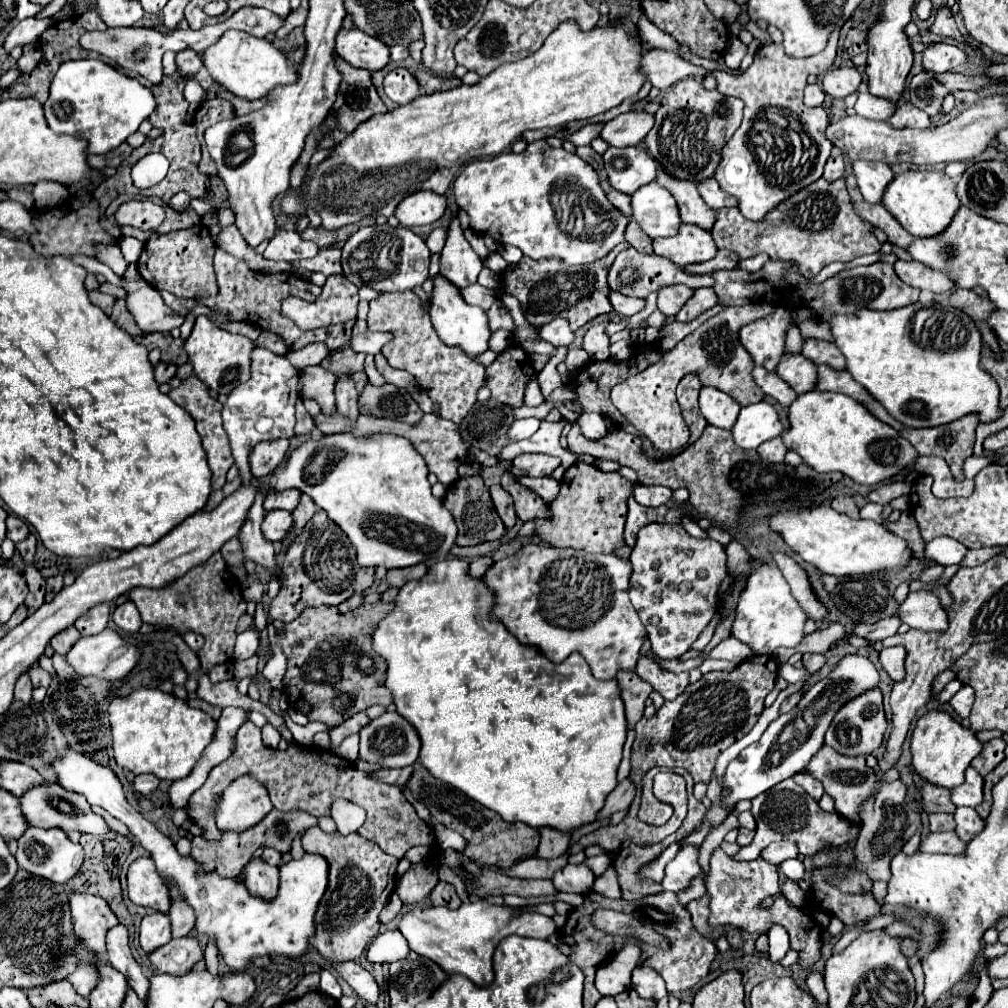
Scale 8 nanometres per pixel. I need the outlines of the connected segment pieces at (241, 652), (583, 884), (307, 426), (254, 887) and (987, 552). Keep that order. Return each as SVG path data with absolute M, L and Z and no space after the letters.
M249 627L245 633L239 633L235 651L233 651L233 663L239 663L239 661L255 655L257 643L259 643L259 633L255 627Z
M567 863L553 877L557 891L569 891L569 893L589 893L593 889L593 881L595 881L595 875L585 863L581 865Z
M299 399L295 403L297 407L297 425L295 425L295 435L303 435L303 433L311 433L315 429L315 423L313 423L313 417L305 411L303 407L303 399Z
M255 857L243 867L243 875L245 875L245 885L247 889L251 889L251 893L259 897L275 897L275 889L279 885L277 867L269 865L261 857Z
M981 547L981 549L969 549L967 551L967 555L965 555L965 559L961 561L961 565L965 565L965 567L971 567L971 565L979 565L981 561L985 561L985 559L989 559L989 557L993 557L993 555L997 555L997 553L1003 553L1005 551L1005 547Z

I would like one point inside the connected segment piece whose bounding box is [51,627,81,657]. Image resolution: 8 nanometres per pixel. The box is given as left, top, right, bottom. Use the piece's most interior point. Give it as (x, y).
(62, 642)

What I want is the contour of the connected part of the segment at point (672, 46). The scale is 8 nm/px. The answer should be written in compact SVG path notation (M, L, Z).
M641 13L637 25L643 27L643 35L641 35L641 39L643 39L643 43L647 45L647 50L657 47L657 49L665 49L665 51L679 53L679 43L677 43L671 35L663 33L661 29L657 29L657 27L645 17L645 13Z

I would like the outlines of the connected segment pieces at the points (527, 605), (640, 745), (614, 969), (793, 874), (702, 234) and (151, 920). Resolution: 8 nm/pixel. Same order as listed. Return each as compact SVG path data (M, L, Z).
M529 543L515 555L493 563L487 573L487 585L497 593L493 617L499 619L521 643L537 647L547 659L559 663L573 651L579 651L597 679L613 679L619 669L635 669L643 645L645 627L633 609L627 585L631 563L617 555L595 555L577 549L559 549L545 543Z
M755 655L755 657L743 661L741 665L737 665L733 671L711 671L711 673L703 675L697 683L687 685L687 689L675 701L665 701L661 705L661 709L657 709L657 713L651 719L641 719L635 725L635 741L631 747L629 779L641 781L643 773L655 765L665 765L665 767L681 765L693 775L693 781L701 781L701 783L709 785L717 755L753 729L753 725L757 723L757 719L765 707L765 703L763 703L765 697L773 689L775 677L777 677L777 661L771 655Z
M629 943L609 963L601 965L597 969L597 979L595 979L597 989L609 997L627 989L631 985L631 971L637 967L639 961L639 953L641 953L639 945Z
M785 859L783 863L777 865L779 873L783 873L787 879L793 879L793 881L799 881L803 875L805 875L805 867L799 859Z
M681 223L677 235L673 237L653 239L653 249L657 255L671 259L679 267L707 261L717 253L711 233L691 223Z
M153 911L147 913L141 921L141 931L139 931L139 941L145 953L151 953L153 949L165 945L167 941L171 941L171 925L169 925L169 917L165 913Z

